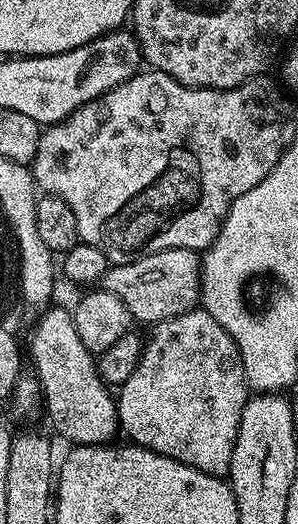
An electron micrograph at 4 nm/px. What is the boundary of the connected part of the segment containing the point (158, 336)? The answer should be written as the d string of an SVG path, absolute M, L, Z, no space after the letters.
M200 306L175 318L161 320L152 325L150 332L153 333L144 341L134 373L115 396L120 431L126 432L129 435L126 437L142 448L150 448L152 452L175 458L212 476L228 477L231 450L235 450L235 438L247 399L247 381L237 343Z

